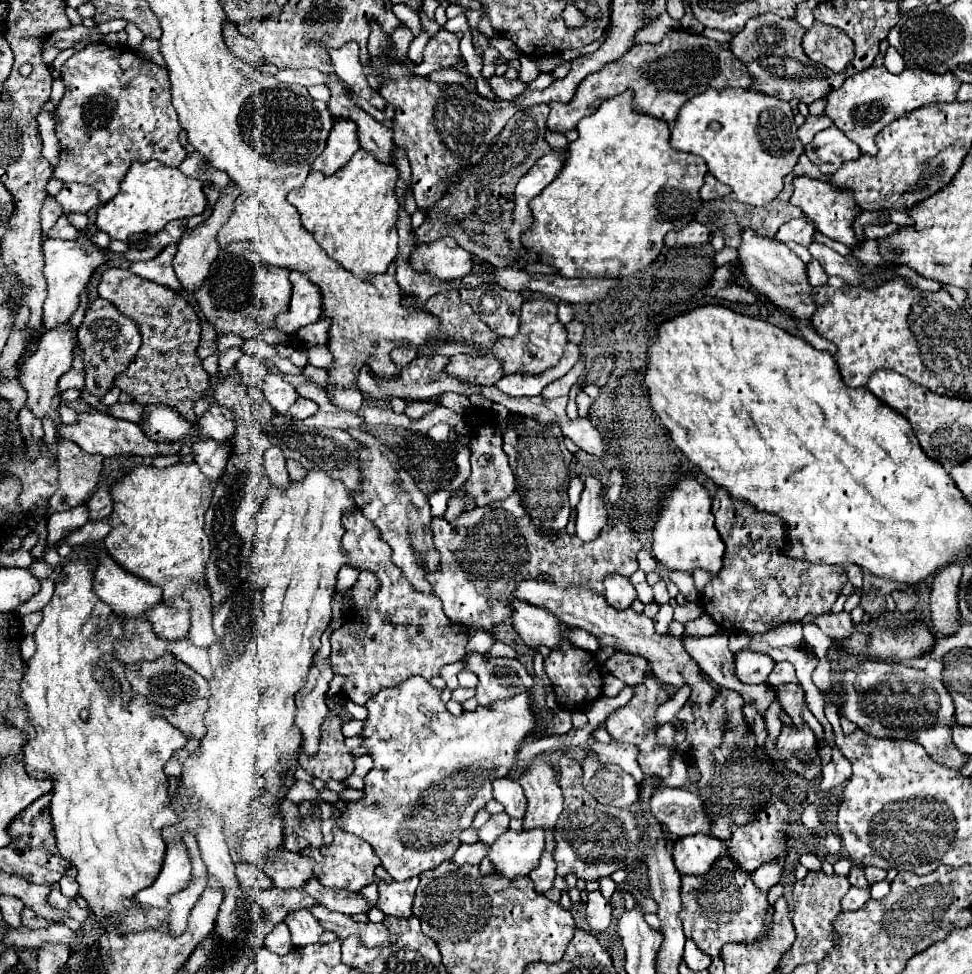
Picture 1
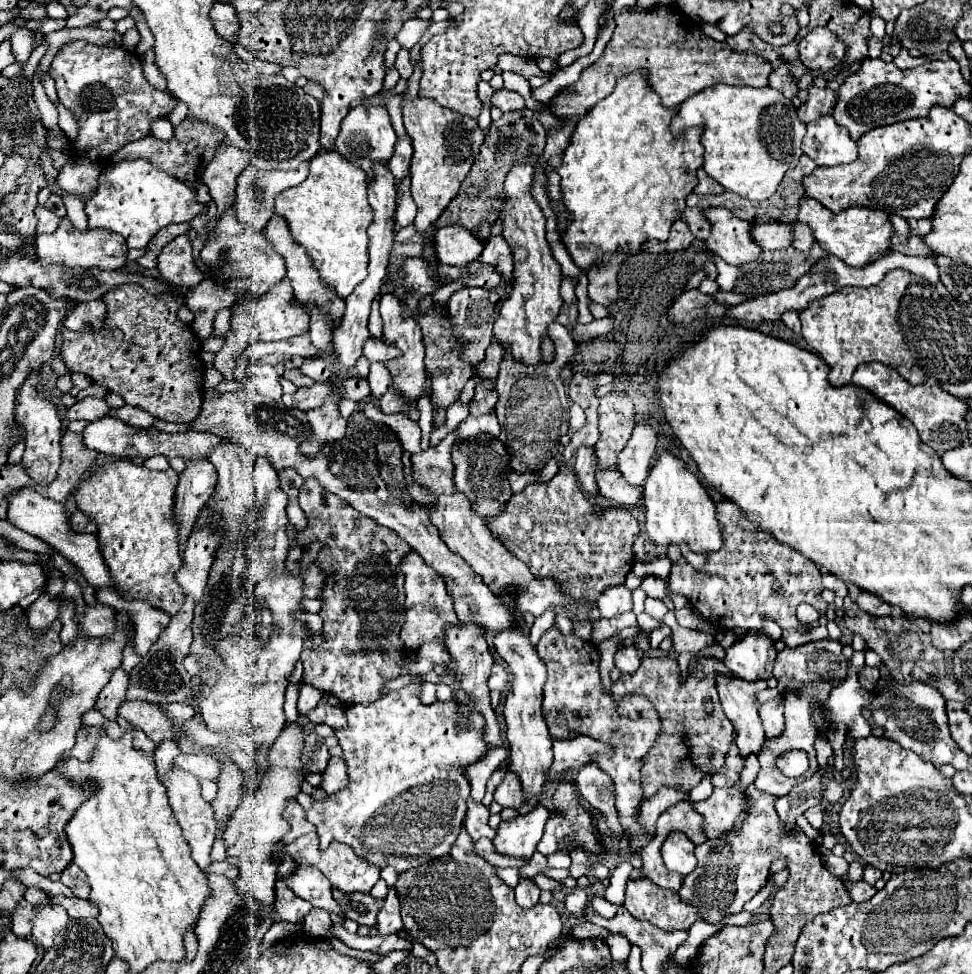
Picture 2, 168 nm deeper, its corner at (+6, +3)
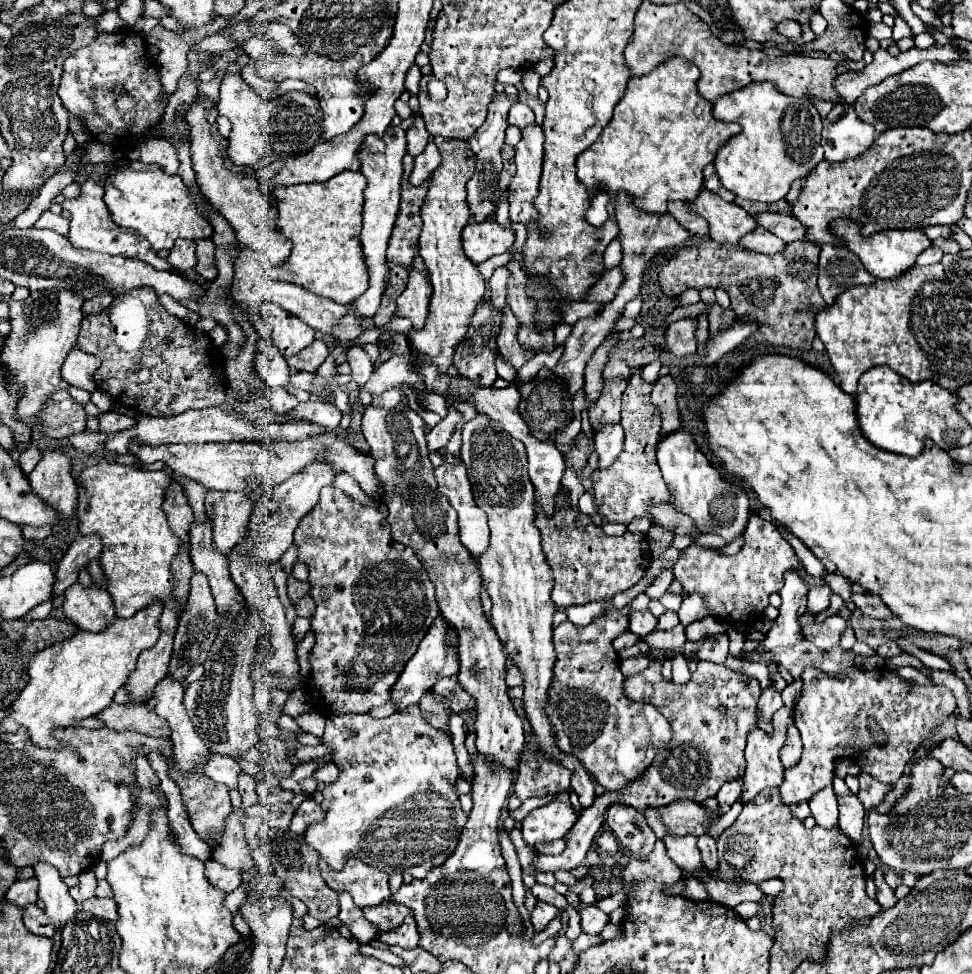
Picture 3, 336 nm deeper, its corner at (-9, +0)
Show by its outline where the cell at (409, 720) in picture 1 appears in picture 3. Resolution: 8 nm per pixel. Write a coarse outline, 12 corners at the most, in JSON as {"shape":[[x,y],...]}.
{"shape":[[418,703],[328,715],[342,775],[304,839],[424,879],[468,819]]}

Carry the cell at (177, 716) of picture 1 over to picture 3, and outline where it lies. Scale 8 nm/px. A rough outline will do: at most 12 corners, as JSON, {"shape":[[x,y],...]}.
{"shape":[[112,703],[98,715],[108,727],[166,739],[168,723],[144,703]]}

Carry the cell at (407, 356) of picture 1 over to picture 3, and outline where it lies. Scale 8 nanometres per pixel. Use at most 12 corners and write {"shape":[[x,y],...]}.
{"shape":[[412,269],[396,315],[420,331],[432,299],[430,281]]}

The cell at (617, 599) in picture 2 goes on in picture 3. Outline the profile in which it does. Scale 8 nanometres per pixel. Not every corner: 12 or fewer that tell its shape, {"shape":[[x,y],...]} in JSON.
{"shape":[[632,611],[628,629],[646,637],[656,629],[650,611]]}

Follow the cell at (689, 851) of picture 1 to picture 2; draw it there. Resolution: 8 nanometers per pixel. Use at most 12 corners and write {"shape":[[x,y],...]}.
{"shape":[[671,832],[661,846],[665,866],[687,876],[697,864],[695,844]]}

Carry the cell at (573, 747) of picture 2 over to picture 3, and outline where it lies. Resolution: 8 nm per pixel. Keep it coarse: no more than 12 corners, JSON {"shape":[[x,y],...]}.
{"shape":[[524,747],[514,781],[520,801],[568,791],[570,769]]}

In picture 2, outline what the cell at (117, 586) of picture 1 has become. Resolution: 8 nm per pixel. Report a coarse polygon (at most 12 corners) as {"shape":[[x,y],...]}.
{"shape":[[31,486],[7,520],[63,554],[93,588],[111,586],[93,534],[69,532],[63,504]]}

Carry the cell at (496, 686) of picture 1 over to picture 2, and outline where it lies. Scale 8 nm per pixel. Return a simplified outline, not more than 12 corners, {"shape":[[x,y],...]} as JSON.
{"shape":[[505,666],[491,668],[487,684],[491,690],[505,690],[509,672]]}

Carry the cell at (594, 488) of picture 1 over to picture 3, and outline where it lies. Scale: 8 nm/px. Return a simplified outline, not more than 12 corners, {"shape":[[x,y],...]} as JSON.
{"shape":[[620,425],[594,437],[598,469],[610,467],[624,445]]}

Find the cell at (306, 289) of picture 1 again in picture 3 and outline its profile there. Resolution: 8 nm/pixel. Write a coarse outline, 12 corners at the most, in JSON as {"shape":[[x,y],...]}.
{"shape":[[276,303],[262,305],[272,341],[294,355],[314,341],[314,329]]}

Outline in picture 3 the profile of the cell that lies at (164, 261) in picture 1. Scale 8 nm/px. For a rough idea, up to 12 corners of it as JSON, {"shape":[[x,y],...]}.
{"shape":[[198,239],[196,273],[216,279],[212,239]]}

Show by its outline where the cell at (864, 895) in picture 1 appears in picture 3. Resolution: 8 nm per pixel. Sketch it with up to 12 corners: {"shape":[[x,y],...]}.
{"shape":[[884,877],[876,879],[876,901],[890,909],[898,899]]}

